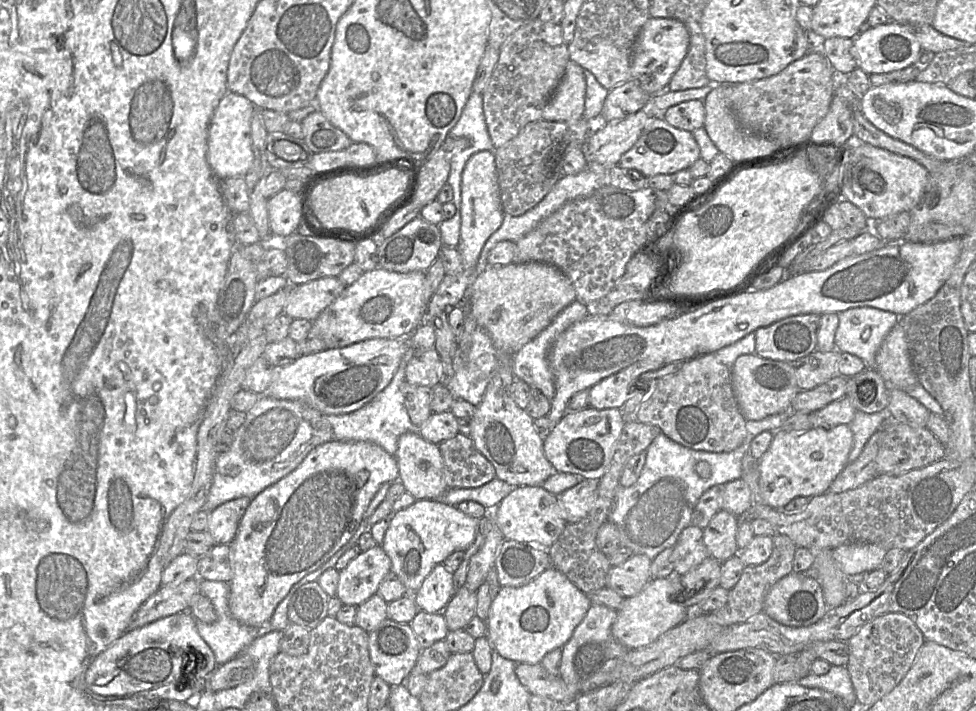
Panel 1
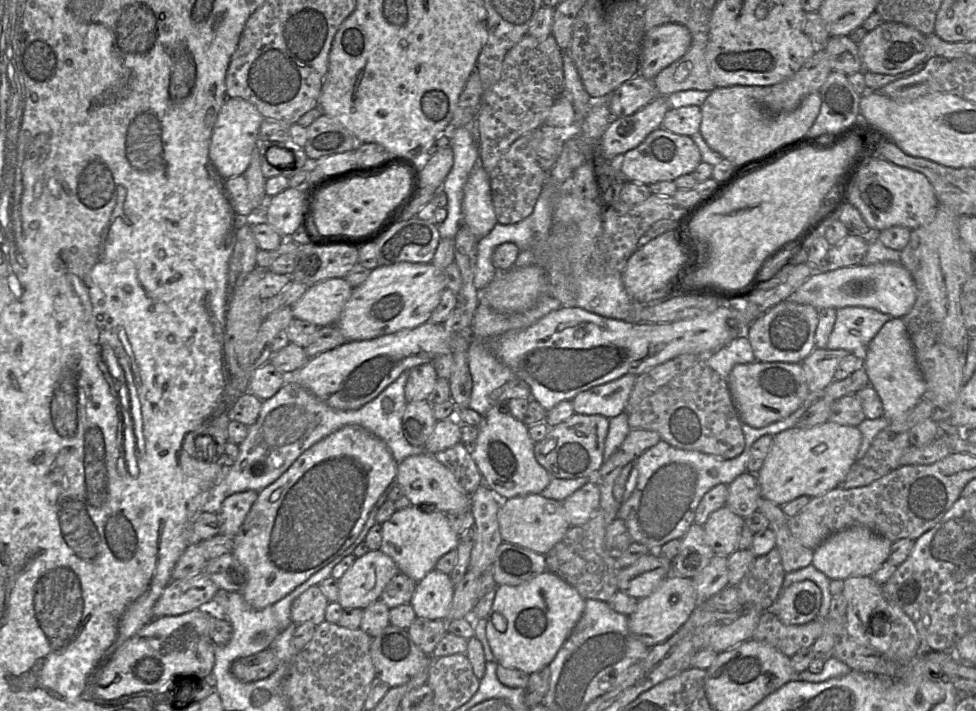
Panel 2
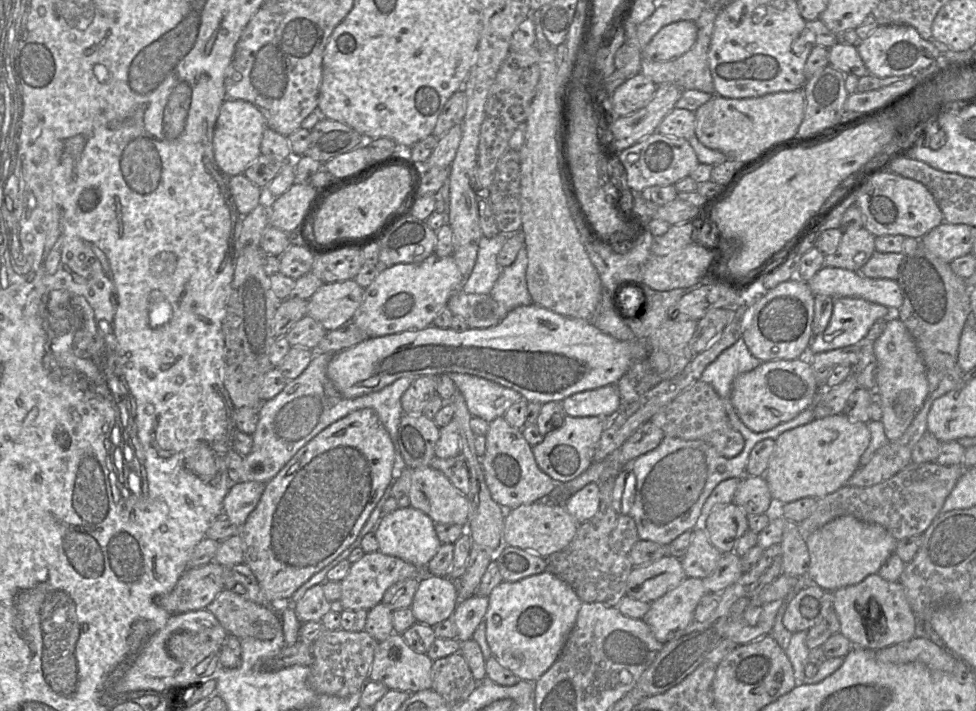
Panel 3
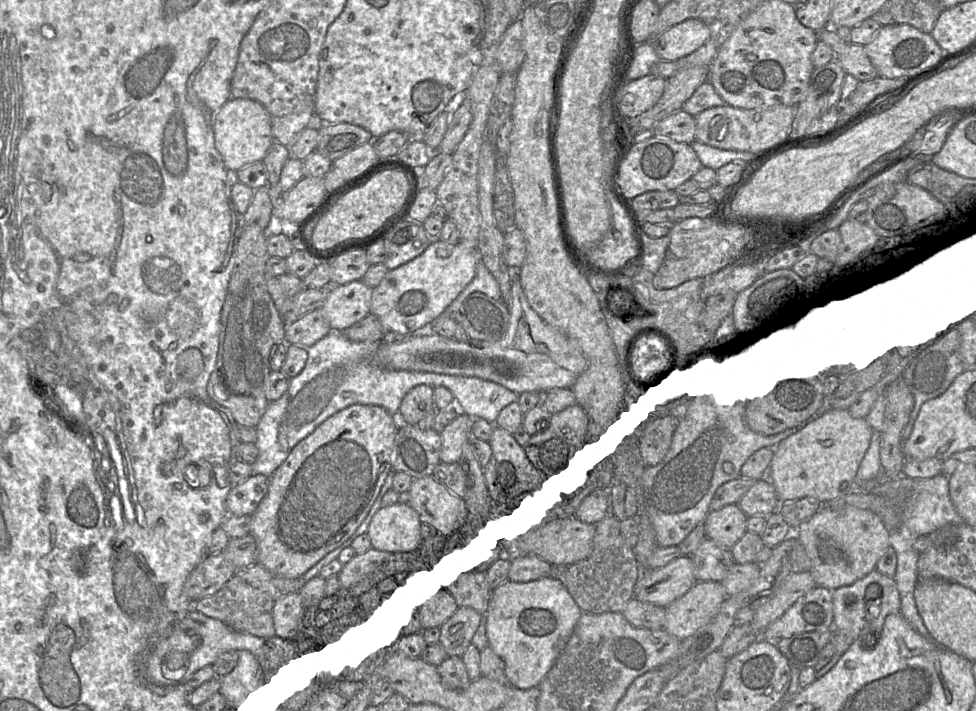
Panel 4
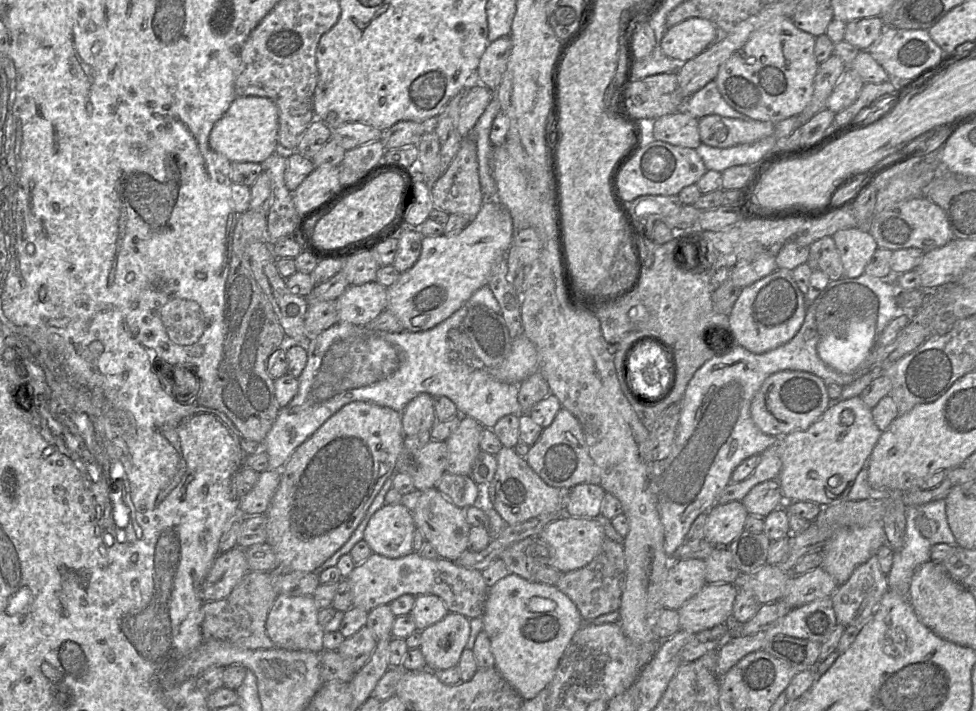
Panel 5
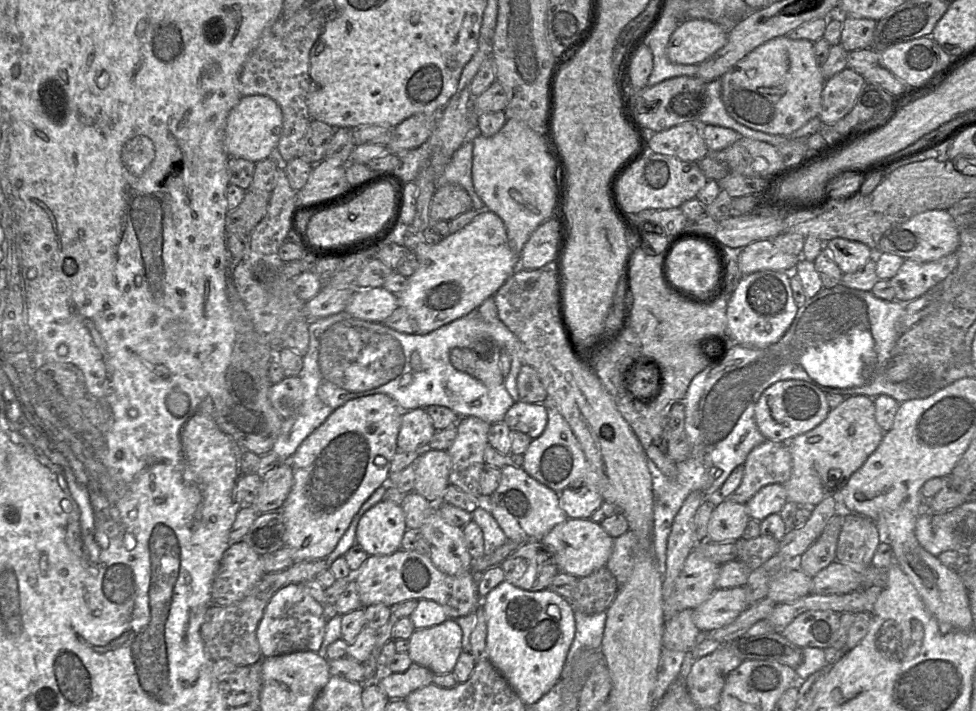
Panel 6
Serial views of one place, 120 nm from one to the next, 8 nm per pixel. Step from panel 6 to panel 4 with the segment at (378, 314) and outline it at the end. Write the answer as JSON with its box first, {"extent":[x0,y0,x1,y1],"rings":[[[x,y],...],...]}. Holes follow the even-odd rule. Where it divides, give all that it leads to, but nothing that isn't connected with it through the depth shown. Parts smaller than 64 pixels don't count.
{"extent":[321,280,372,332],"rings":[[[362,280],[331,286],[321,308],[332,331],[343,332],[370,314],[372,292]]]}

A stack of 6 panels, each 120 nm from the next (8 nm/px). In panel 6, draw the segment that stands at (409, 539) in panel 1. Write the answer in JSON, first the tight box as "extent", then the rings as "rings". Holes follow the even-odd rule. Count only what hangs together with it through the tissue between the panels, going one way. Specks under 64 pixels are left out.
{"extent":[356,500,406,556],"rings":[[[382,500],[361,517],[356,530],[356,544],[369,556],[390,555],[401,549],[406,530],[402,506]]]}

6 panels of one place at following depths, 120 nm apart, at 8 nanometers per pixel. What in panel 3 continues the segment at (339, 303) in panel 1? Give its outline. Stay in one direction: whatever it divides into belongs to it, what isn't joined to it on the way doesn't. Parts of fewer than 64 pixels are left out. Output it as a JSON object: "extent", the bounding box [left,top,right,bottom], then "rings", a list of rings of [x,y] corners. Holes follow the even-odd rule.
{"extent":[352,253,464,338],"rings":[[[432,253],[419,263],[399,263],[381,267],[377,277],[365,288],[362,302],[352,321],[368,335],[368,338],[426,328],[433,324],[440,311],[447,306],[451,295],[460,289],[463,281],[464,276],[452,255],[441,257]]]}

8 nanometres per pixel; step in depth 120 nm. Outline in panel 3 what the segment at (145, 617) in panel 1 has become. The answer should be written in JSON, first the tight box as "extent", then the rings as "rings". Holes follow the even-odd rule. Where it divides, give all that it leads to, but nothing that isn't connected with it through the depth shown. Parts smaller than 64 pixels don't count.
{"extent":[159,561,224,614],"rings":[[[215,561],[202,567],[188,568],[180,577],[174,589],[170,593],[159,597],[159,605],[170,614],[206,609],[224,589],[223,570],[224,566]]]}

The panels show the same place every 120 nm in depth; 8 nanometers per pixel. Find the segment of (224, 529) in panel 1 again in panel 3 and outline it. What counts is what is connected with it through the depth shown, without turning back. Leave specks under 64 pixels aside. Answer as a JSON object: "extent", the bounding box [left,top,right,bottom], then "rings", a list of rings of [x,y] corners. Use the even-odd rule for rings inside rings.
{"extent":[223,481,265,527],"rings":[[[257,481],[232,484],[223,501],[223,516],[242,527],[256,508],[264,489],[265,483]]]}

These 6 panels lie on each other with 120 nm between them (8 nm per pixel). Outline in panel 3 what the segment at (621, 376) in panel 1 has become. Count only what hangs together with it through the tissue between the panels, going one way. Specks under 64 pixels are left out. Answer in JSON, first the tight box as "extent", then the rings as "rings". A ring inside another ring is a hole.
{"extent":[561,384,622,418],"rings":[[[616,384],[571,395],[561,402],[565,414],[571,417],[613,418],[622,408]]]}

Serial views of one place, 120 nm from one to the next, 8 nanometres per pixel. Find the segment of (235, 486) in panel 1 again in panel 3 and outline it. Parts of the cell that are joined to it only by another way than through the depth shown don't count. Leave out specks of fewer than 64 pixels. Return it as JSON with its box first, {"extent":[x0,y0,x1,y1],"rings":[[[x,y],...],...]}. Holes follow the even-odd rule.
{"extent":[239,352,417,483],"rings":[[[315,352],[307,368],[274,398],[263,401],[258,408],[258,423],[253,434],[251,452],[243,457],[243,470],[239,482],[257,481],[267,483],[292,459],[292,457],[318,433],[348,414],[371,408],[396,445],[398,429],[403,417],[401,398],[417,378],[403,377],[380,391],[357,398],[344,397],[327,375],[327,367],[335,353]]]}

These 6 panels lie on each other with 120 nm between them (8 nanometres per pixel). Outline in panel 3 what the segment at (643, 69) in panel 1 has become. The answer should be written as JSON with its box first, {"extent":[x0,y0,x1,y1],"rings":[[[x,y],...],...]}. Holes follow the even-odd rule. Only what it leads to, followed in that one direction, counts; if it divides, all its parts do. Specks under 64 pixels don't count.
{"extent":[643,21,698,61],"rings":[[[677,21],[661,28],[643,49],[643,57],[670,61],[687,53],[696,43],[698,28],[692,21]]]}

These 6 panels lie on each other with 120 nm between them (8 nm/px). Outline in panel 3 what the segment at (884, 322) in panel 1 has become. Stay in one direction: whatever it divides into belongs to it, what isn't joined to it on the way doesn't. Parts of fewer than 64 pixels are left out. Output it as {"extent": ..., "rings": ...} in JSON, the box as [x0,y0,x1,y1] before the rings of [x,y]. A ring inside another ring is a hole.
{"extent":[807,298,894,355],"rings":[[[838,298],[826,329],[816,335],[807,355],[827,352],[857,344],[879,319],[889,319],[894,311],[862,298]]]}

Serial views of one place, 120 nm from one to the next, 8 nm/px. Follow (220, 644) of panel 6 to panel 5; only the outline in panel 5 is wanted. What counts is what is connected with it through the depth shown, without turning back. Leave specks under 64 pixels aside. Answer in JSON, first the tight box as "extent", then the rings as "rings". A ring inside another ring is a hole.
{"extent":[203,571,277,650],"rings":[[[249,571],[229,596],[217,601],[204,602],[203,641],[217,639],[249,650],[267,650],[274,647],[266,632],[268,613],[277,598],[271,572]]]}

